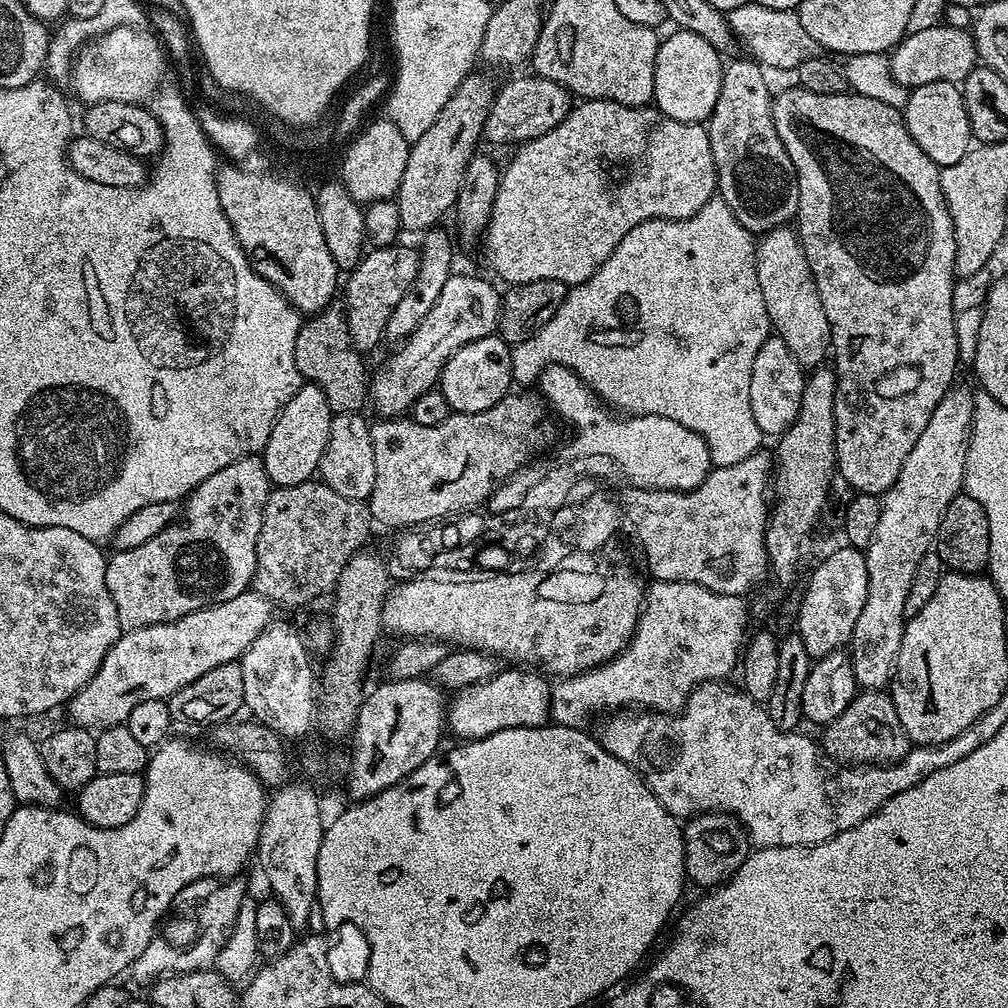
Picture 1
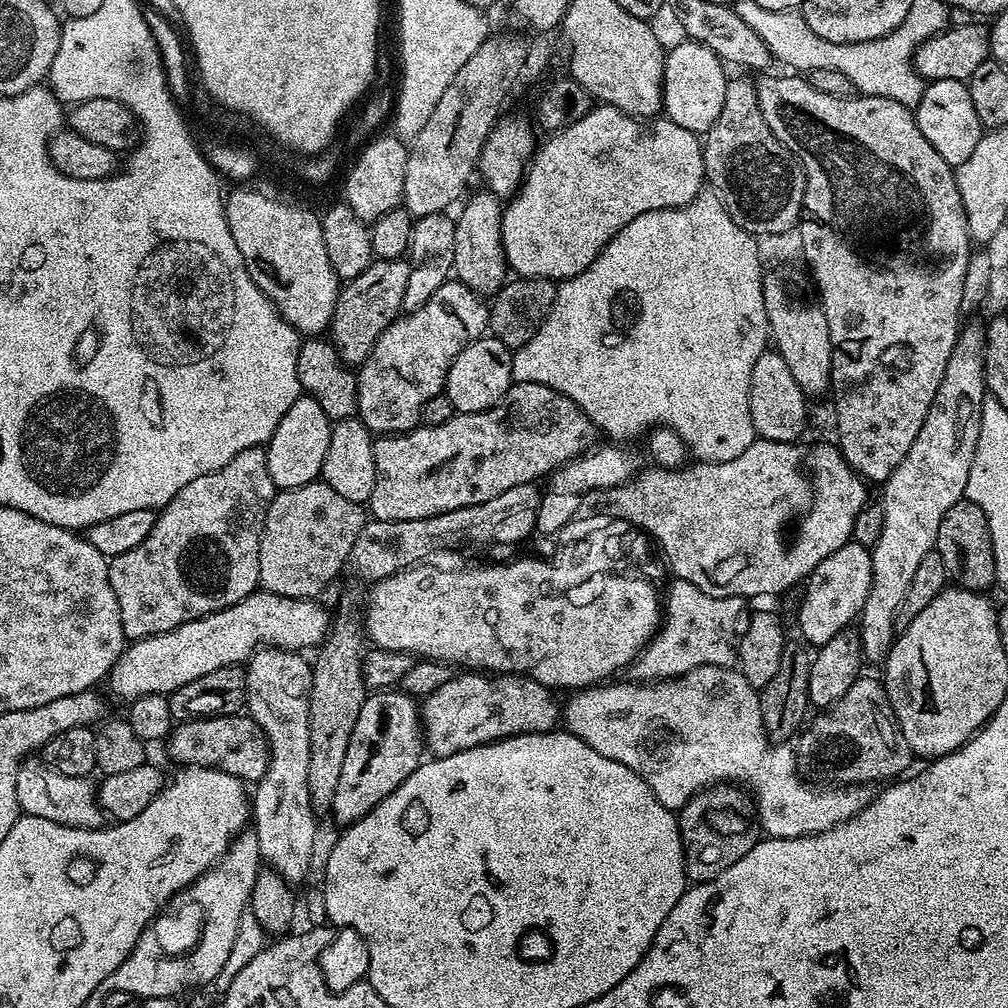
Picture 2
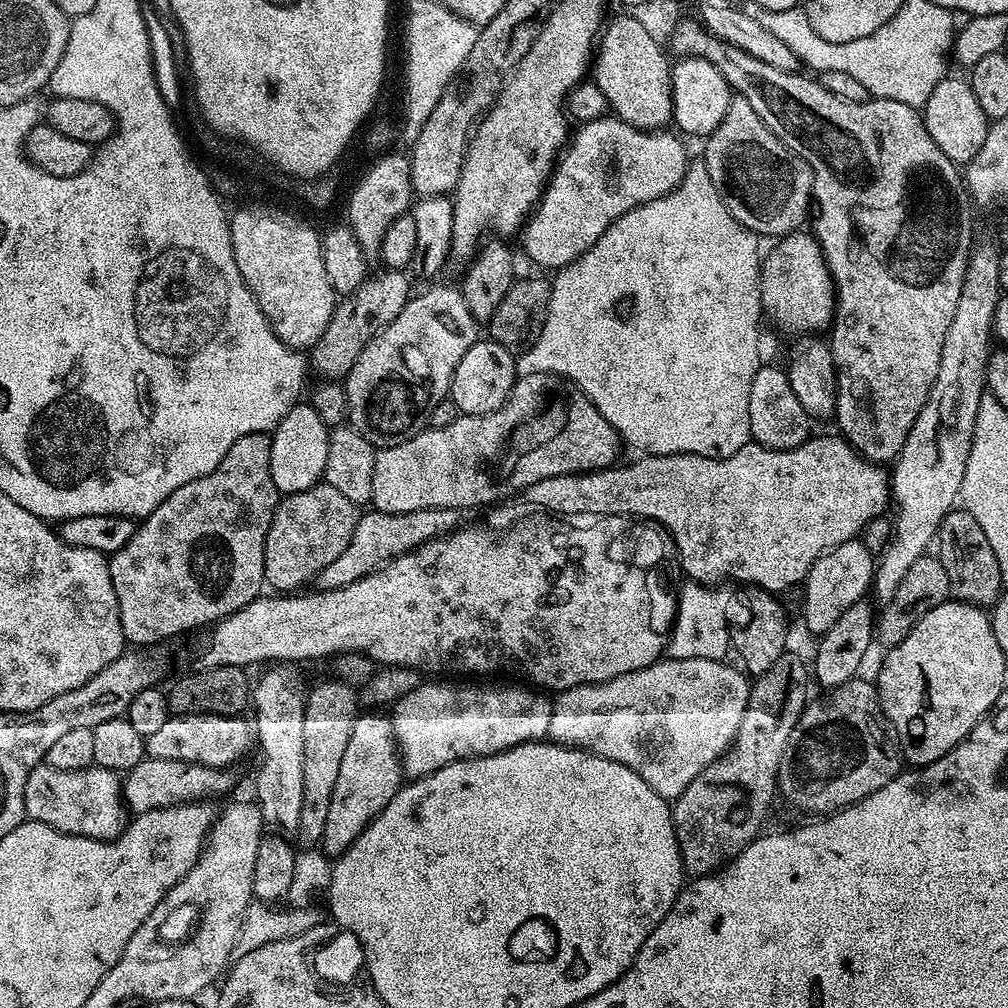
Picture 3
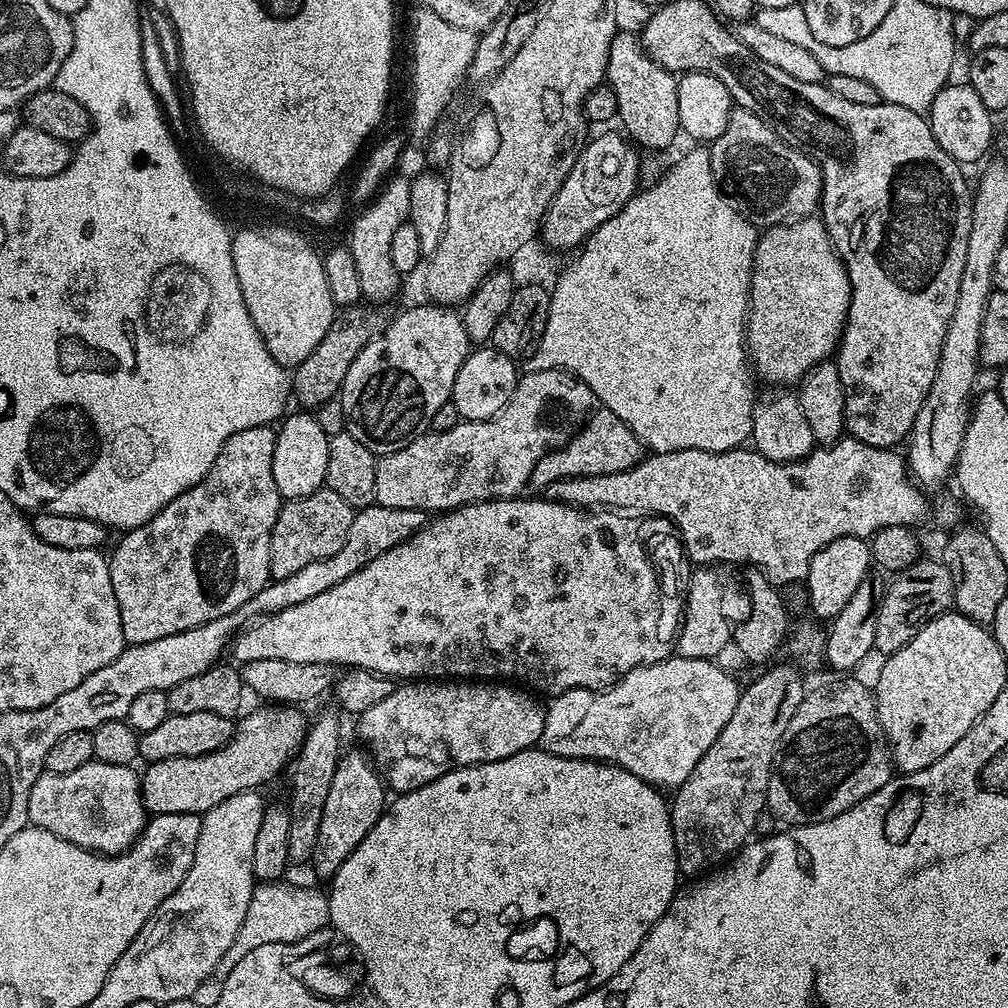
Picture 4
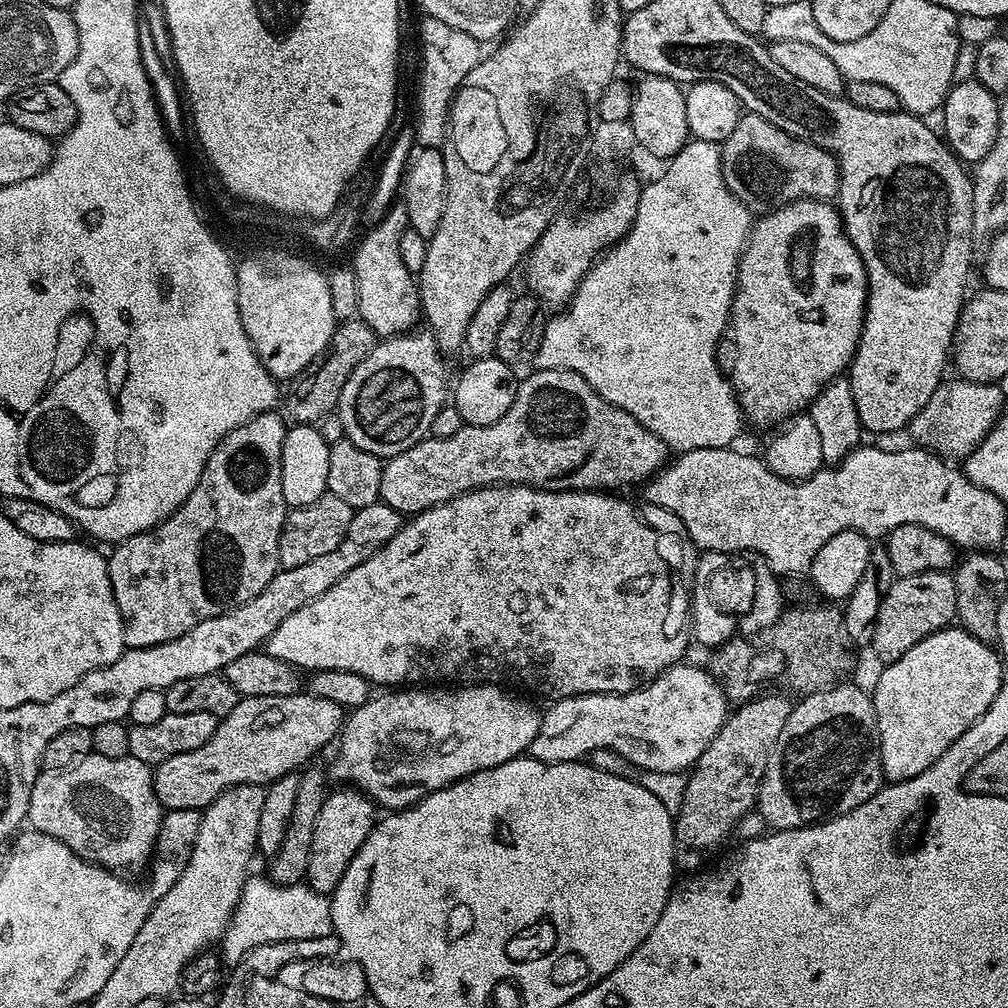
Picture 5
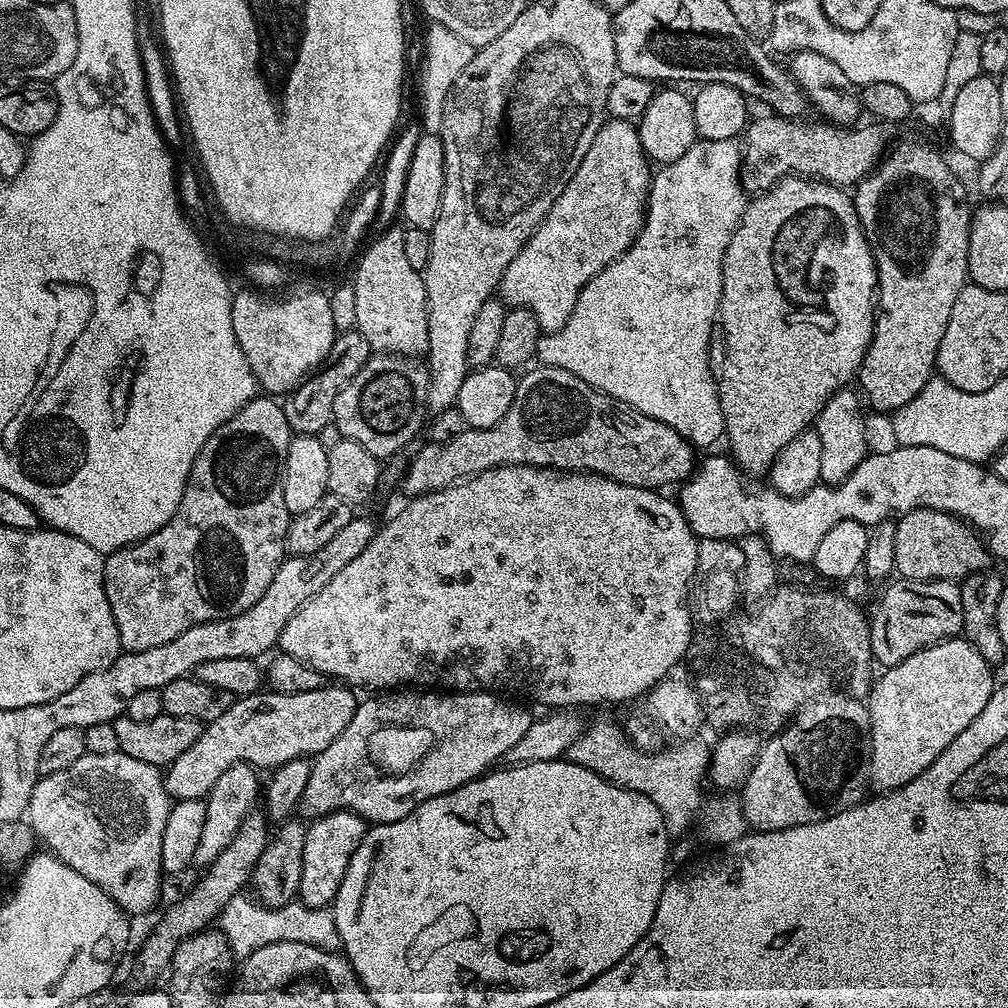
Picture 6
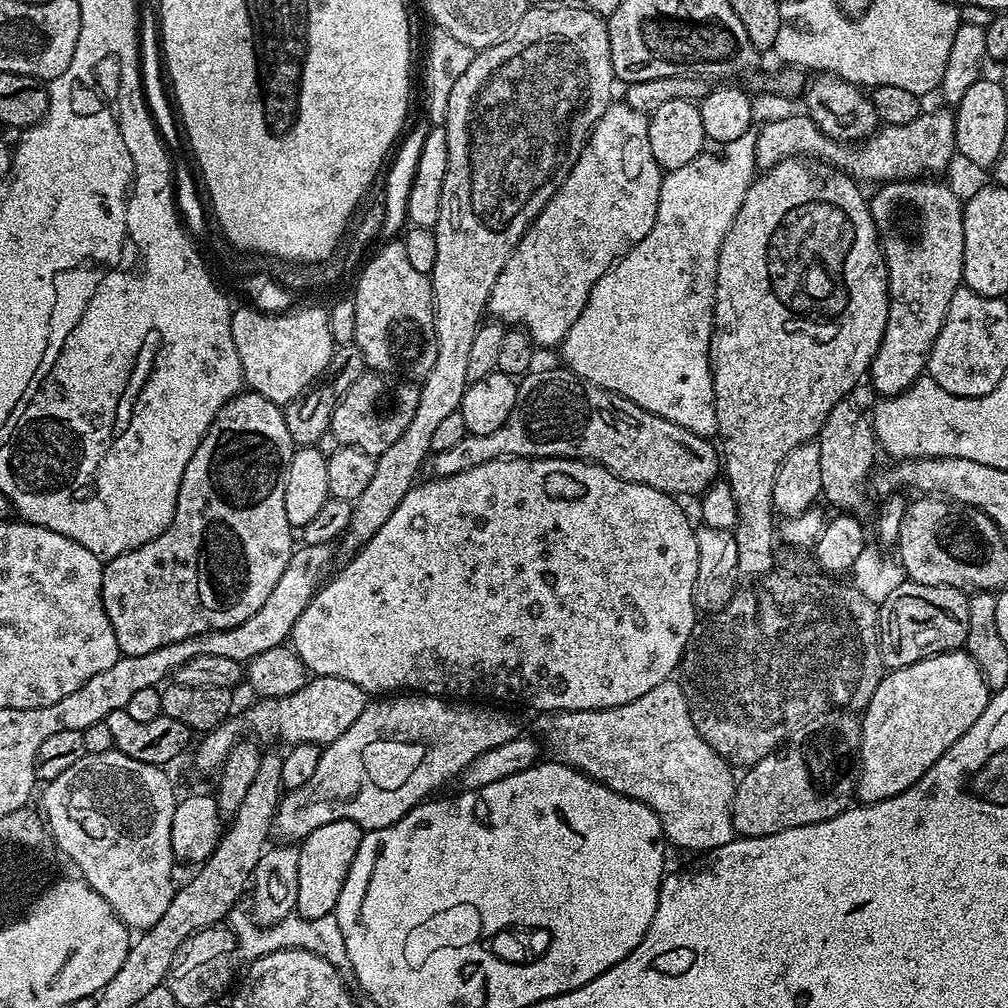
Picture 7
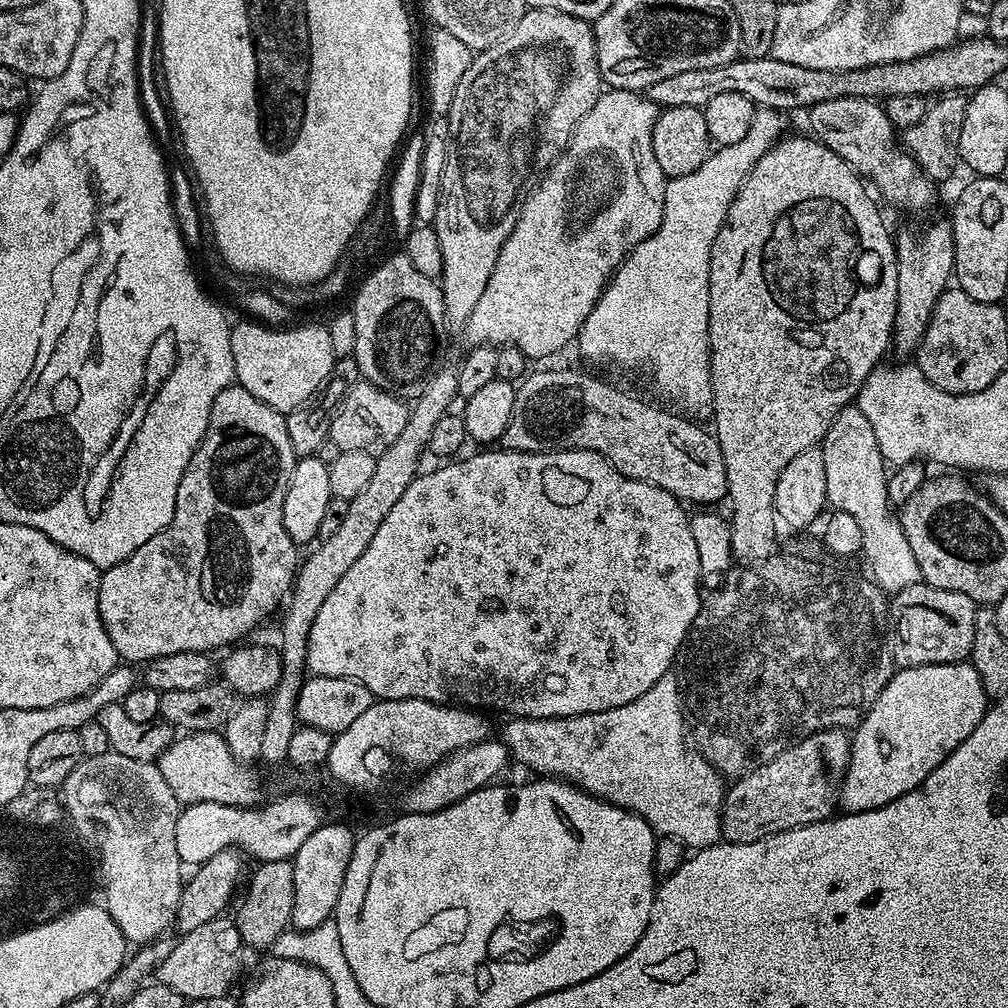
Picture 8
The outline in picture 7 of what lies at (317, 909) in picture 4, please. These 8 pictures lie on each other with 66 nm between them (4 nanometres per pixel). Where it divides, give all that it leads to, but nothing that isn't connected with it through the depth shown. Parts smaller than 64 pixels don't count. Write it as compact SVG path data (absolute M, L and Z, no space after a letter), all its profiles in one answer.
M237 906L228 913L226 924L236 936L237 950L245 961L251 962L278 950L310 950L310 954L318 954L318 958L326 958L330 966L339 970L341 976L352 976L350 954L346 954L346 941L342 939L342 926L338 926L335 914L322 918L302 918L295 914L282 918L278 922L261 926L243 907Z

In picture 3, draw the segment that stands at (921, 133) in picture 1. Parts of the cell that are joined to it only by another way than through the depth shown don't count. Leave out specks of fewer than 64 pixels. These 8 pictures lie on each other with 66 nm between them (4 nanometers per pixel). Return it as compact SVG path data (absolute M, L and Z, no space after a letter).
M951 76L940 80L938 86L934 86L934 94L930 94L930 98L924 103L922 115L930 138L938 142L938 150L942 150L942 154L946 154L946 158L950 158L953 164L967 166L974 154L982 150L982 142L986 142L990 121L986 114L982 114L978 98L974 98L971 83L967 79L959 80L958 77Z

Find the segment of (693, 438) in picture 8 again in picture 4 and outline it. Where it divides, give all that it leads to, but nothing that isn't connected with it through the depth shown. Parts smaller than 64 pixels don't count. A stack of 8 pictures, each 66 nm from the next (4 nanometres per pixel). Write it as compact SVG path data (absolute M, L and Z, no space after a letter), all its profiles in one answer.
M551 368L541 372L525 371L517 379L516 389L510 398L510 402L506 402L506 406L498 414L494 414L485 420L465 420L458 426L454 426L454 430L446 430L445 432L429 430L424 435L414 438L414 442L410 442L410 446L402 446L402 450L394 450L394 454L379 457L374 474L376 503L382 506L394 506L395 508L413 508L429 514L443 514L452 511L453 508L461 508L467 504L477 504L483 500L515 500L527 497L529 494L540 494L554 482L568 480L571 476L618 474L622 470L630 470L635 464L639 464L645 452L644 445L632 433L630 426L618 419L610 410L610 406L603 404L598 398L598 394L594 394L594 390L590 390L590 386L586 386L577 376L564 371L563 368Z

